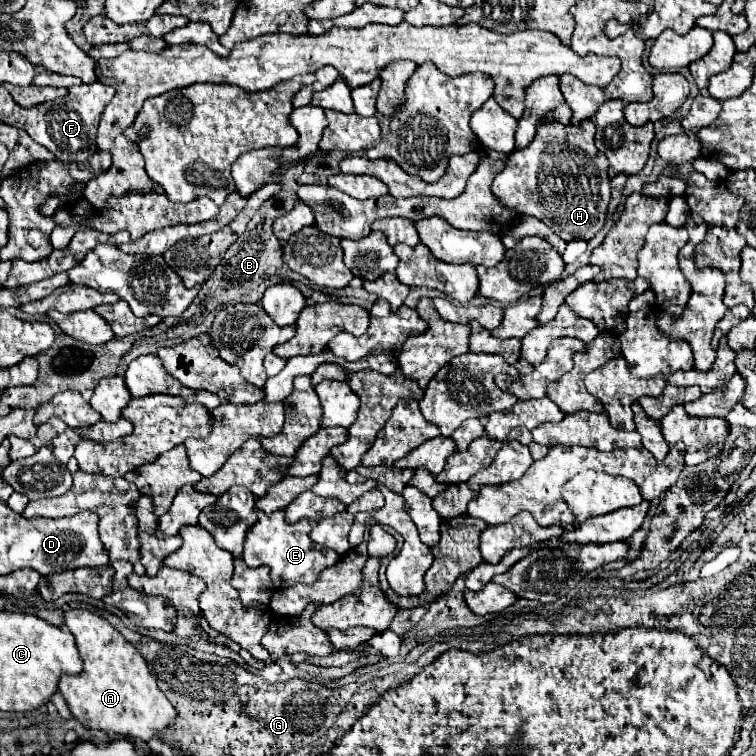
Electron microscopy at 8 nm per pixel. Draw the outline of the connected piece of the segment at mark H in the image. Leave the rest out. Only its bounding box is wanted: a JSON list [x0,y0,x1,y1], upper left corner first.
[493,119,611,241]

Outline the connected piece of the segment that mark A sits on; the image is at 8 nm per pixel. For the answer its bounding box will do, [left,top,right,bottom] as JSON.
[59,609,177,741]

